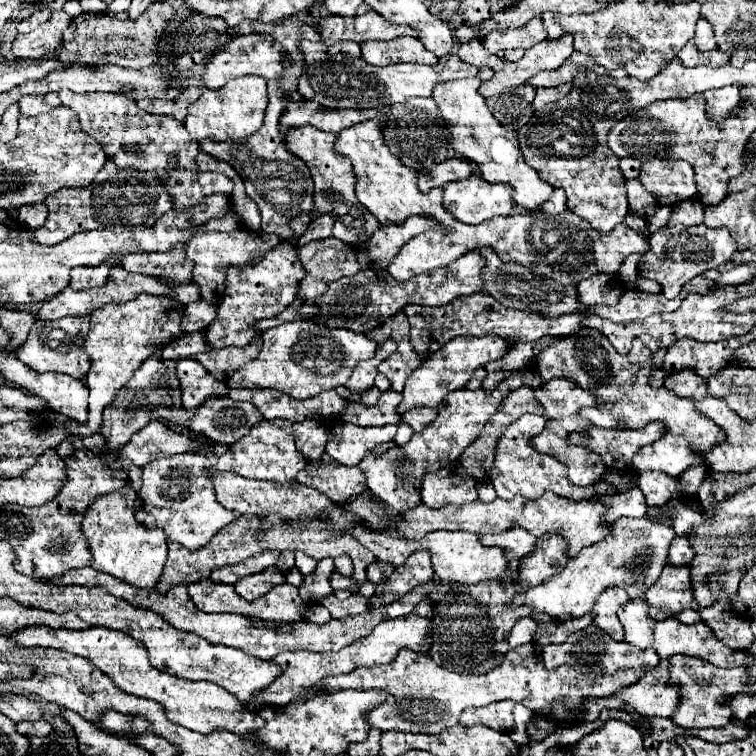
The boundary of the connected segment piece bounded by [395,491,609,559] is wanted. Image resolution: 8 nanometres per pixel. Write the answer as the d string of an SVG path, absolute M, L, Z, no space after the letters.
M545 491L543 497L533 499L533 501L527 499L527 497L523 497L523 495L515 495L511 501L505 501L505 499L495 499L493 503L475 501L475 503L467 503L467 505L447 505L443 509L431 509L431 507L427 507L427 505L421 503L421 507L411 509L405 517L397 519L395 531L399 533L399 537L405 537L405 539L421 539L421 537L425 537L431 531L469 531L469 533L481 533L483 535L483 533L501 533L501 531L507 531L507 529L513 529L513 527L523 527L533 537L541 537L545 533L559 533L567 541L567 557L573 559L573 557L577 557L577 553L583 547L591 547L591 545L603 541L609 535L609 523L601 521L601 517L605 515L605 511L607 511L607 505L601 503L601 501L593 501L593 499L573 501L573 499L557 497L551 491Z

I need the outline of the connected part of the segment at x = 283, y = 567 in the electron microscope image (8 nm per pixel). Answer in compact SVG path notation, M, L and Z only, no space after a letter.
M293 551L281 552L281 555L277 560L276 566L283 573L286 573L288 570L293 568L295 566L294 552Z

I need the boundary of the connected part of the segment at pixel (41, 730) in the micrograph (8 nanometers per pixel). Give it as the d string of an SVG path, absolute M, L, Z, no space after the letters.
M41 719L41 721L21 721L17 723L17 731L25 737L47 737L53 733L53 727Z

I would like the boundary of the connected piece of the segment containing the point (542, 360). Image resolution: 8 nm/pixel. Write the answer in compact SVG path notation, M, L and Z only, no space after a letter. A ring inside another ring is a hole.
M591 329L587 331L587 337L579 335L579 339L557 339L553 347L545 349L537 357L537 369L545 383L555 377L565 377L581 385L585 391L591 391L599 399L599 411L623 417L631 429L645 427L651 421L667 423L667 433L663 439L641 447L641 451L635 453L635 471L659 469L667 475L679 477L681 469L689 469L689 465L705 465L705 453L727 439L723 431L695 407L693 399L679 399L665 387L653 389L649 385L649 373L653 371L651 351L639 343L639 339L635 339L633 349L627 355L619 355L605 335ZM677 465L681 465L679 471Z

